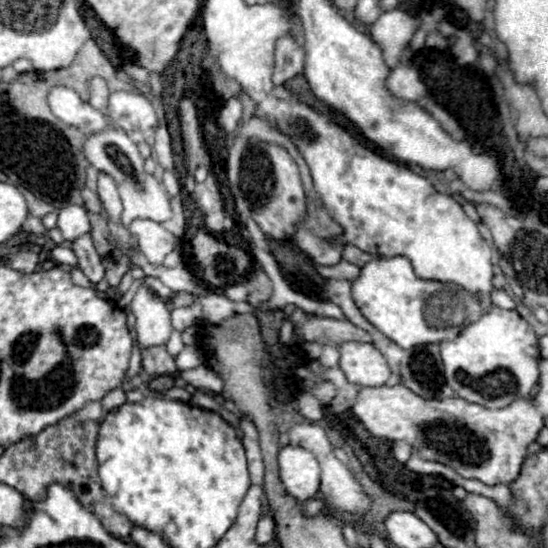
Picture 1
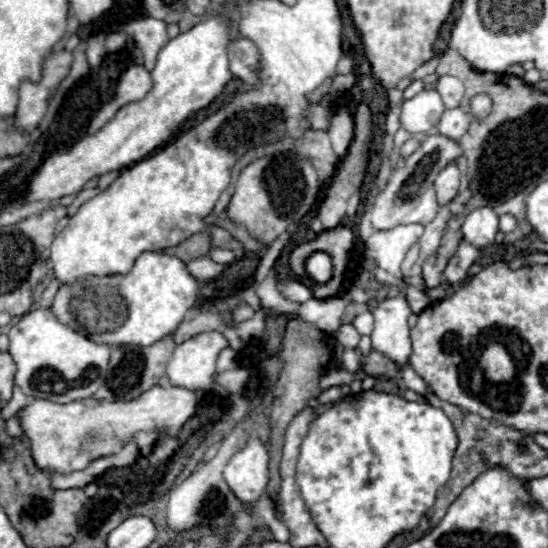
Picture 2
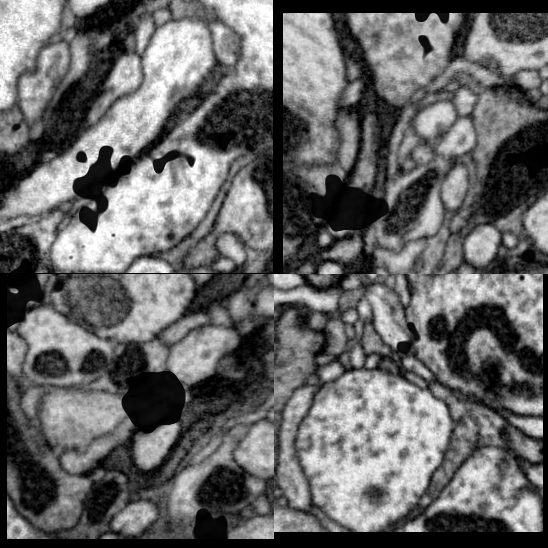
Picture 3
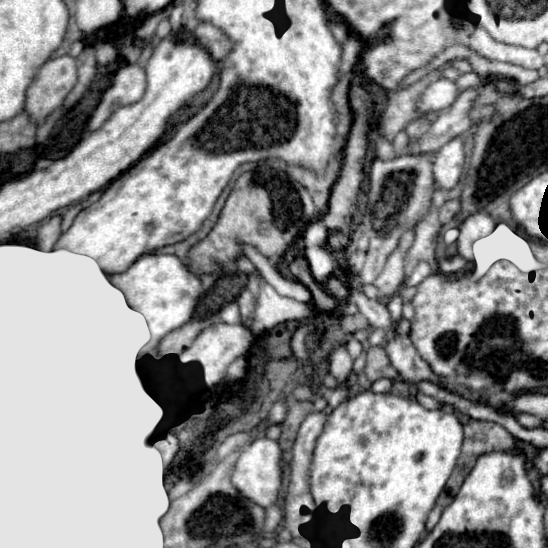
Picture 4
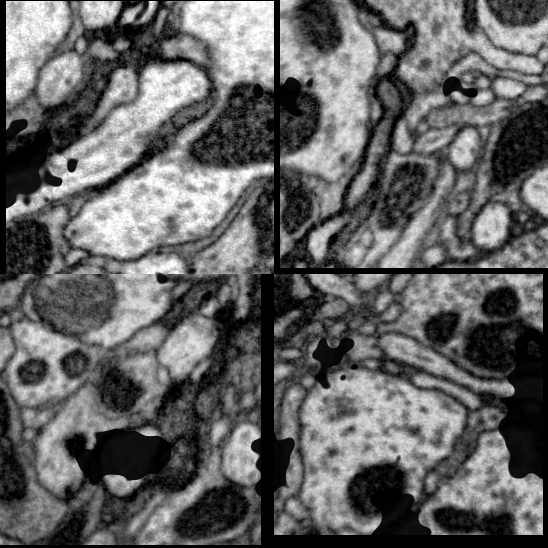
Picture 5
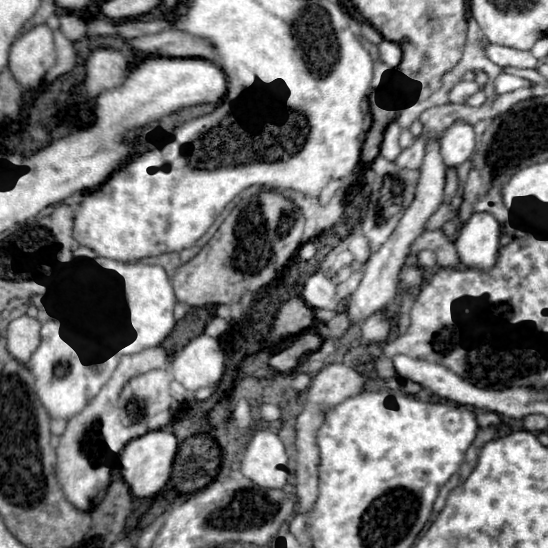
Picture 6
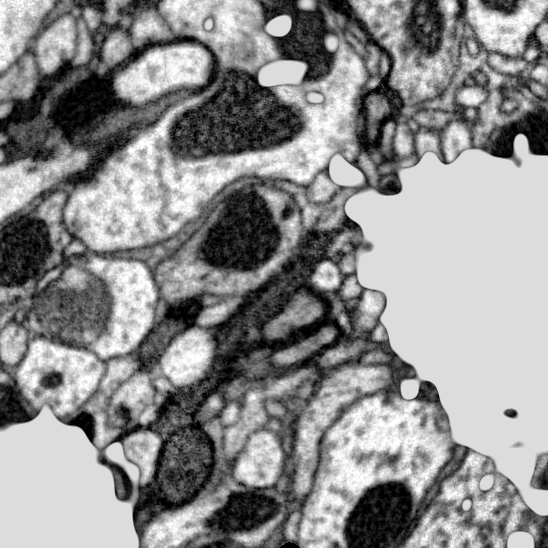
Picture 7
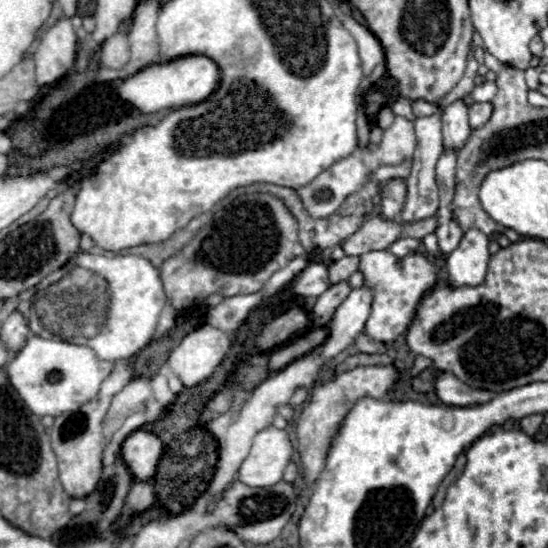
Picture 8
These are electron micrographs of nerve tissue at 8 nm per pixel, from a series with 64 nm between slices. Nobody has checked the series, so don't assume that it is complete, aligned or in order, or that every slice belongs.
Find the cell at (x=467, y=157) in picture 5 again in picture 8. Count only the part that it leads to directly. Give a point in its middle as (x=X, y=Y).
(x=456, y=131)

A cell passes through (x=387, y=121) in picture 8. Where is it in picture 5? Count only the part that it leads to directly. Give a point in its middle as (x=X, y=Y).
(x=402, y=141)

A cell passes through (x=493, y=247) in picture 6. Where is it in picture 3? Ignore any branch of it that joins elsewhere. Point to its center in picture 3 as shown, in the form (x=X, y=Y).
(x=481, y=246)

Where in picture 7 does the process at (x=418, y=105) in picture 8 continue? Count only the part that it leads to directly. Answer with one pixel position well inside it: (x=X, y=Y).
(x=435, y=120)

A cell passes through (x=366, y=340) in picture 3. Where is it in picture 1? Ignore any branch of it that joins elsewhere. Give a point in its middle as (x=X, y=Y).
(x=156, y=361)

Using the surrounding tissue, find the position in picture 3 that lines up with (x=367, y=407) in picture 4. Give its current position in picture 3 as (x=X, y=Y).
(x=360, y=381)

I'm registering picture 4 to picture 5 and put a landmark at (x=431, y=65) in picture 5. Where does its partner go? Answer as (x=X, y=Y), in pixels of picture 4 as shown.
(x=413, y=62)

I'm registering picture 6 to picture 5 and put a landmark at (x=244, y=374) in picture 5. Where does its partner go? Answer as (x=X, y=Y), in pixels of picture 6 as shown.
(x=257, y=392)

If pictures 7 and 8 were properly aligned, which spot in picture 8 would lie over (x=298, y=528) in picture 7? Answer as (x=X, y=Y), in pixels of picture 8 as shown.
(x=301, y=526)

